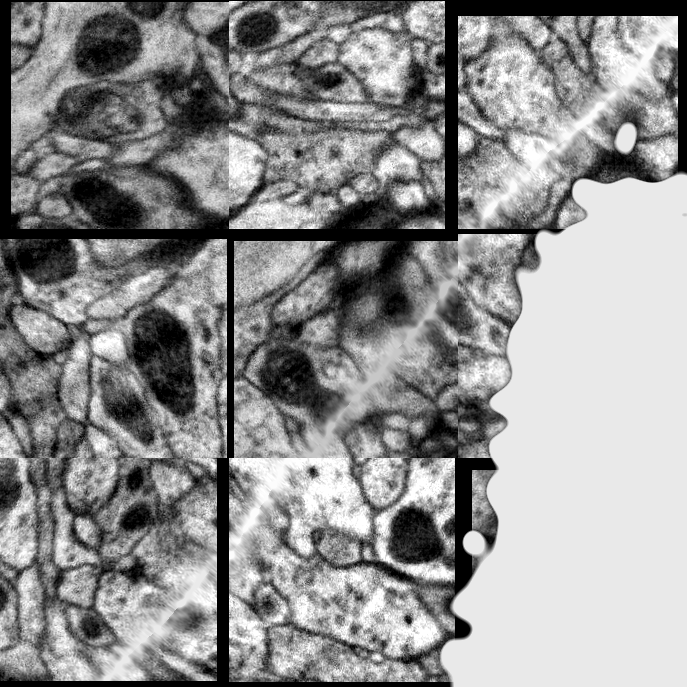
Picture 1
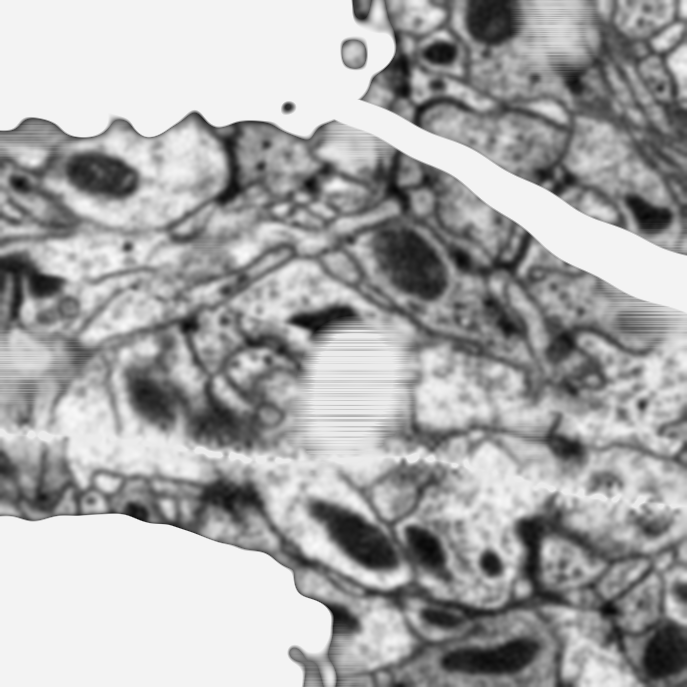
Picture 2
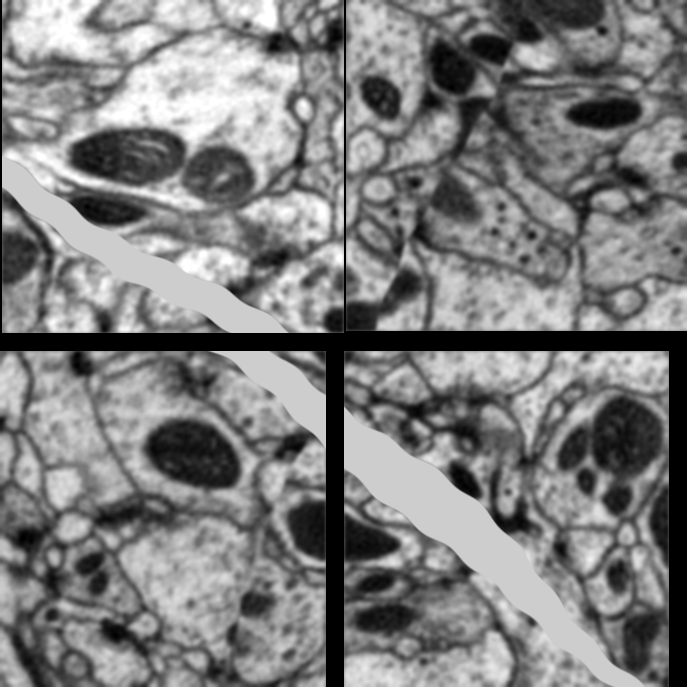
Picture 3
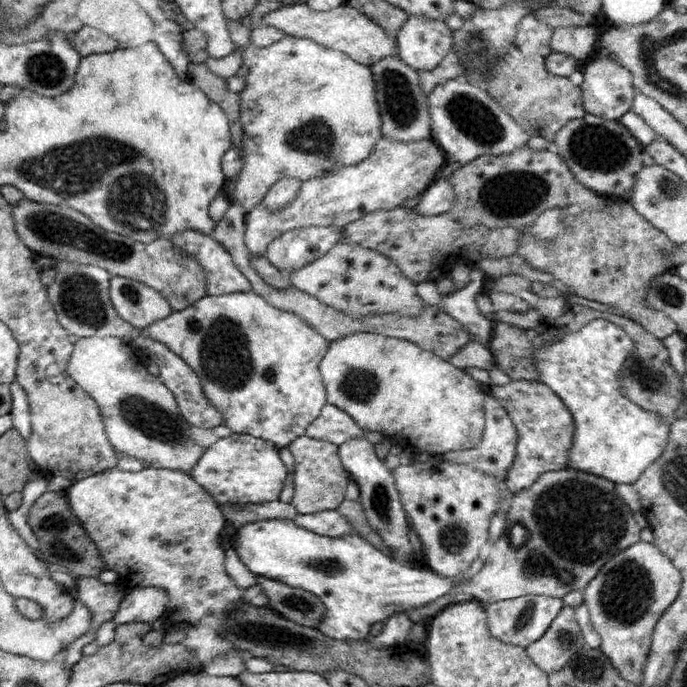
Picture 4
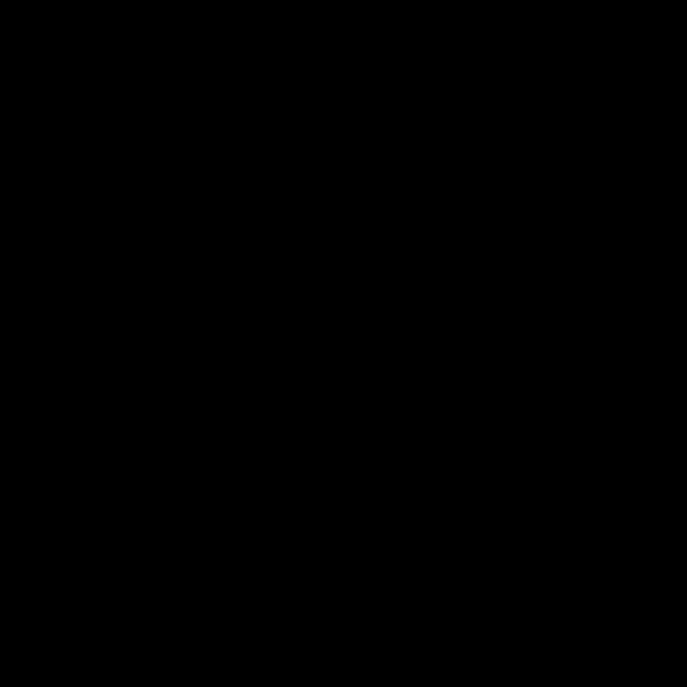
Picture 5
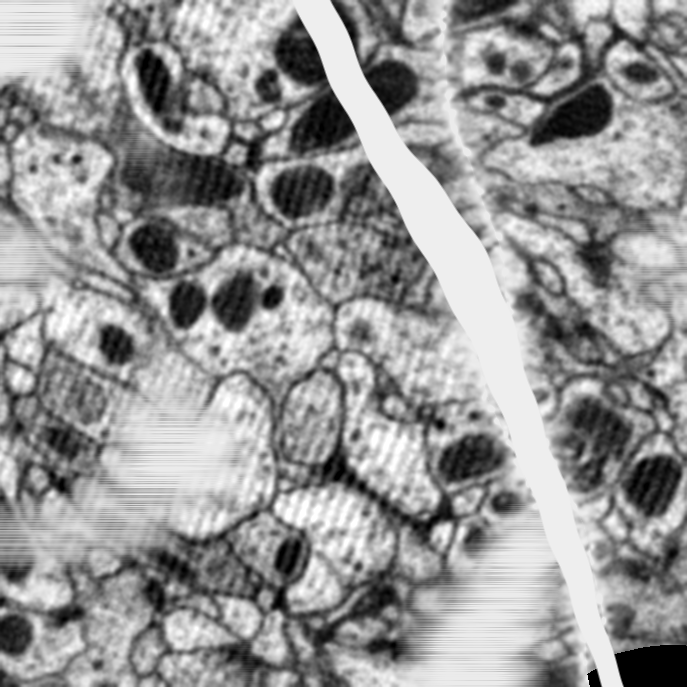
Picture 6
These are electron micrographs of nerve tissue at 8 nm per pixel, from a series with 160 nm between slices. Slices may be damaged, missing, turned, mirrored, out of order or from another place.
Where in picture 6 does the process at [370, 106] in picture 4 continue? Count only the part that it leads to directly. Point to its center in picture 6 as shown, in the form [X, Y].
[262, 55]

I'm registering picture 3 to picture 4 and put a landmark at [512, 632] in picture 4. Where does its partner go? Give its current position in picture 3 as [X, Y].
[561, 569]

